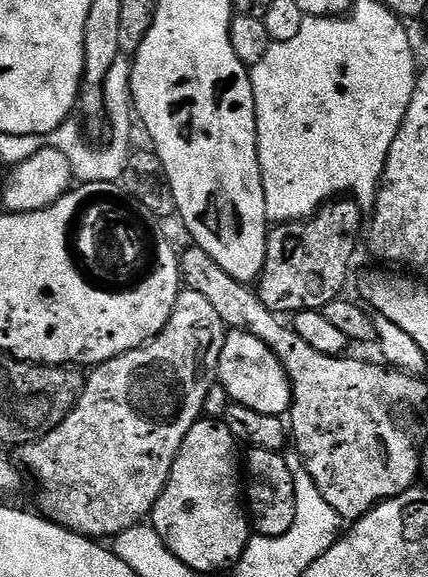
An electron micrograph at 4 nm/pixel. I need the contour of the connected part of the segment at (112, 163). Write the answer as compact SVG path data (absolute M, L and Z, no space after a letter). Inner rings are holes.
M120 54L104 82L104 106L106 108L106 123L111 124L111 141L104 148L94 148L89 141L83 137L84 129L78 128L74 122L68 122L54 133L53 144L65 154L72 166L72 174L76 181L92 184L101 182L105 186L122 181L123 171L127 165L127 157L133 151L131 145L131 120L133 121L133 105L131 103L131 66L133 60L130 55Z

